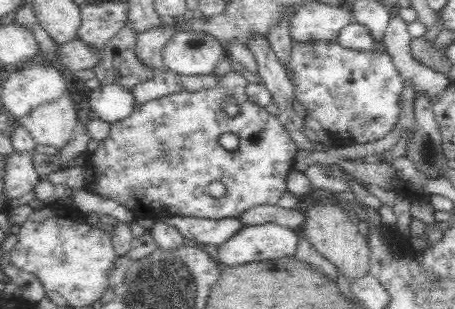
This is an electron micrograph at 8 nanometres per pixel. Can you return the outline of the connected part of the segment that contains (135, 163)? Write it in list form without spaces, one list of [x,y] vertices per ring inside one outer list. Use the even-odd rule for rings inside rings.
[[[231,71],[225,76],[219,76],[218,81],[212,86],[202,88],[199,90],[179,91],[167,96],[162,96],[143,104],[137,103],[131,116],[121,120],[121,122],[113,122],[109,124],[109,136],[99,142],[98,148],[94,154],[89,158],[89,161],[84,165],[85,168],[85,183],[84,190],[91,191],[91,197],[95,195],[103,198],[116,201],[118,204],[125,206],[128,210],[135,213],[139,218],[167,218],[168,216],[191,216],[203,219],[220,220],[223,218],[239,217],[245,212],[256,208],[257,206],[269,205],[276,206],[280,202],[281,196],[287,193],[287,176],[294,170],[295,158],[297,158],[297,146],[290,138],[290,134],[287,129],[279,122],[279,119],[267,112],[265,107],[255,104],[247,96],[246,86],[248,82],[243,75],[239,72]],[[227,95],[235,95],[237,103],[241,105],[241,110],[235,118],[226,118],[226,116],[220,111],[222,100]],[[225,132],[233,132],[235,136],[239,138],[239,146],[235,150],[225,150],[221,144],[219,144],[219,138],[225,134]],[[219,181],[225,185],[224,196],[221,198],[213,198],[208,192],[208,186],[211,182]]]

